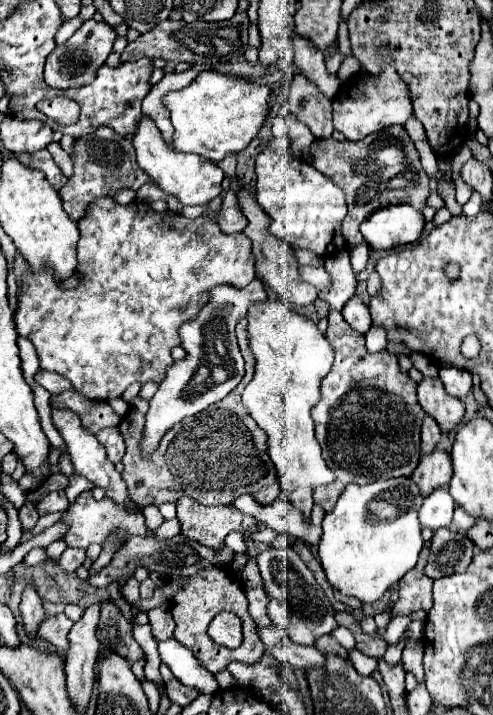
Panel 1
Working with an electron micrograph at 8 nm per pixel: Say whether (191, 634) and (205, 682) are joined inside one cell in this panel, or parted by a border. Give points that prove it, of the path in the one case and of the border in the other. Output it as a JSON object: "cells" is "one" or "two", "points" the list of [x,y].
{"cells":"two","points":[[173,637],[180,644],[184,644],[186,648],[192,650],[200,666],[214,675]]}

